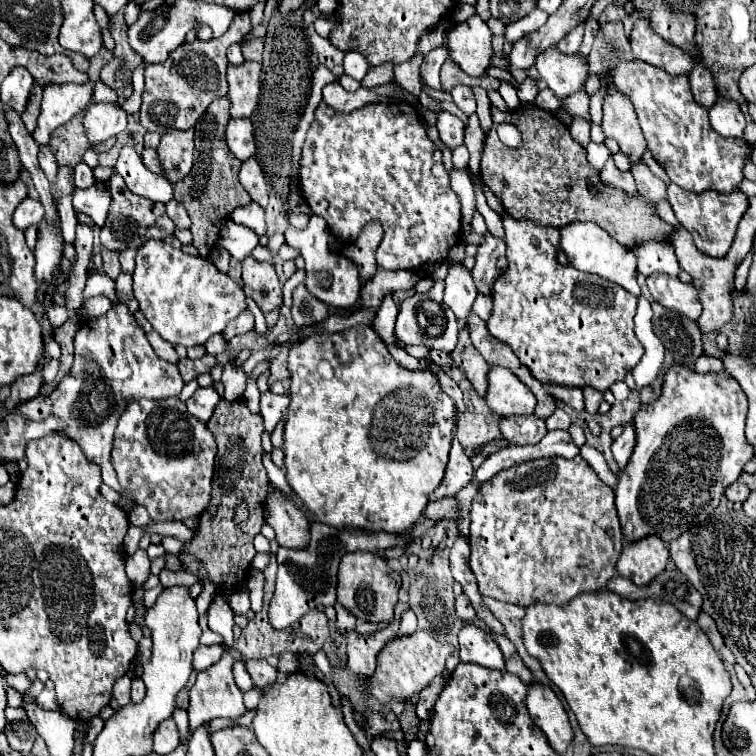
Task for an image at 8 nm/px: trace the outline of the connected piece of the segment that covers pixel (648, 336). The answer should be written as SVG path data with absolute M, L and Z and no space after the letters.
M639 296L639 306L637 306L637 314L635 314L635 334L639 338L639 342L643 344L643 358L641 362L633 368L633 376L635 376L635 392L641 392L643 386L651 386L665 368L665 350L659 344L659 338L653 332L651 320L643 320L643 318L651 318L651 304L647 298Z

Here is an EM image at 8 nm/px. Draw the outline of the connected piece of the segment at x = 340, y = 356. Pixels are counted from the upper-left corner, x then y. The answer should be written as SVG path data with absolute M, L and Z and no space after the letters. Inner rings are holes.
M361 326L361 328L351 328L343 330L337 334L313 334L305 338L303 342L295 344L289 352L289 372L291 372L291 404L287 412L287 422L285 422L285 440L283 440L283 452L285 452L285 476L287 482L293 490L293 494L303 502L303 506L319 520L335 528L363 528L363 530L385 530L385 532L395 532L401 534L415 526L425 512L425 506L429 504L429 494L441 484L447 458L449 458L449 448L453 442L453 430L455 430L455 414L457 408L453 400L441 392L435 376L427 370L419 372L409 372L401 368L391 354L387 352L383 340L377 336L377 332L371 326ZM359 334L363 334L363 340L359 342ZM321 361L331 362L335 370L333 380L323 380L315 368Z

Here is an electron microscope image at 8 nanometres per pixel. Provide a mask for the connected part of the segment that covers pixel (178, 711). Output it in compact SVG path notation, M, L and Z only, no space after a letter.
M175 708L175 712L173 712L173 720L177 722L177 727L180 733L180 744L182 744L188 736L189 730L187 711L183 710L183 708Z

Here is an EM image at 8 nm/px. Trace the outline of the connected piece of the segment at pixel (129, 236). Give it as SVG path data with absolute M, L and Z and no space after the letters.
M115 174L111 180L109 180L109 188L111 188L111 196L113 196L113 202L111 202L111 208L109 208L109 216L107 216L107 222L105 226L101 228L101 244L109 250L117 250L117 252L123 252L127 248L139 248L145 240L149 238L155 238L155 240L163 240L167 236L173 234L175 226L173 222L165 216L165 206L163 204L153 204L153 202L143 202L139 198L135 198L125 180Z

